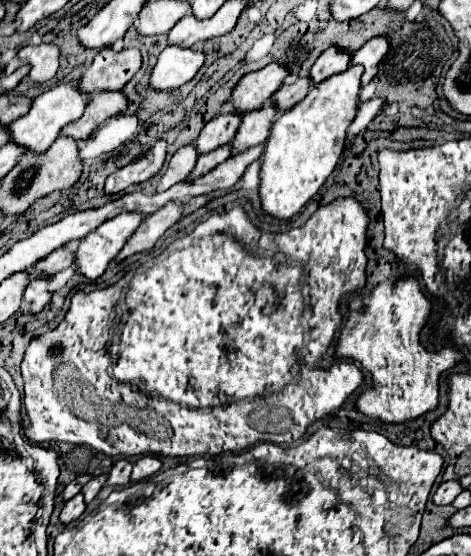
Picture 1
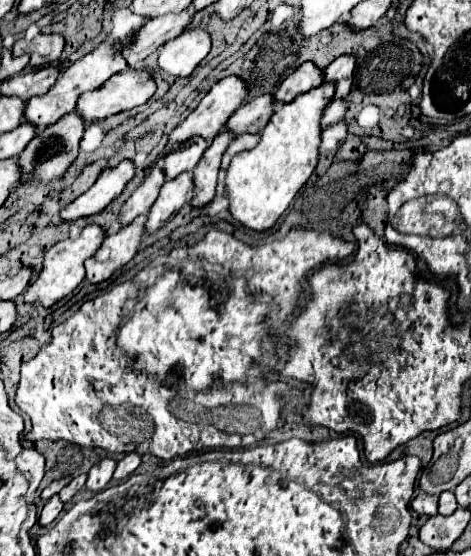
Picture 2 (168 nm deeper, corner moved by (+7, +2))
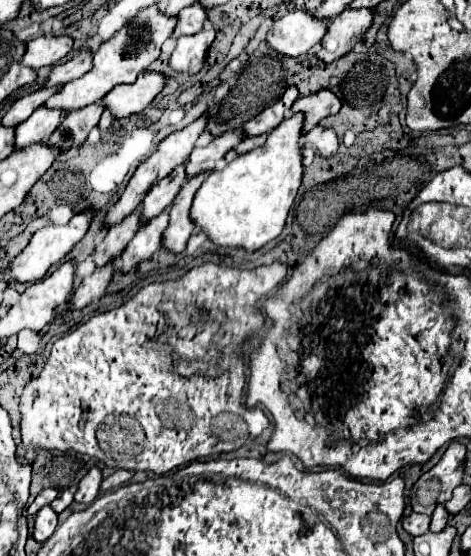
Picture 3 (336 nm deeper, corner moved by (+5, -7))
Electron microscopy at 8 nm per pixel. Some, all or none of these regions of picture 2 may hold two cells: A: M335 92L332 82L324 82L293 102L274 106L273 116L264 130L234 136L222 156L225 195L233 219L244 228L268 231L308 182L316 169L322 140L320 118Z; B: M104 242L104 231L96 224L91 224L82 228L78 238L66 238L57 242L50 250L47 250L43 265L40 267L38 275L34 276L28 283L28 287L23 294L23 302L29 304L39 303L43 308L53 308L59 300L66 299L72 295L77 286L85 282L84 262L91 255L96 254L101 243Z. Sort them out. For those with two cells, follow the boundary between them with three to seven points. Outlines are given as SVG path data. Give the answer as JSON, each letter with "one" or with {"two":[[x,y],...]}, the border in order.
{"A":{"two":[[260,132],[259,141],[250,149],[237,152],[224,170]]},"B":"one"}

